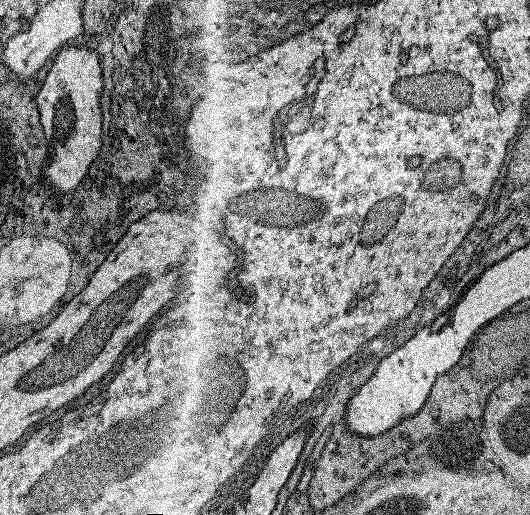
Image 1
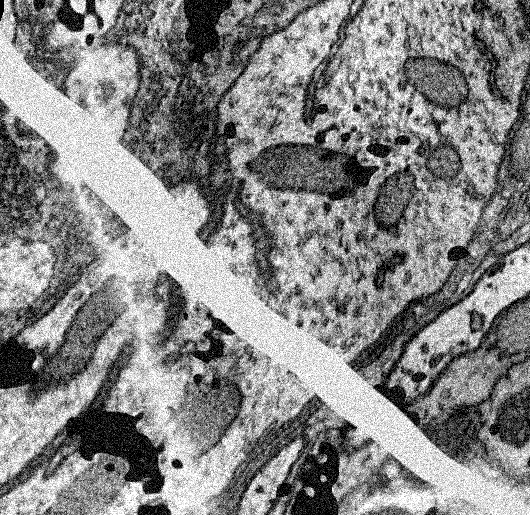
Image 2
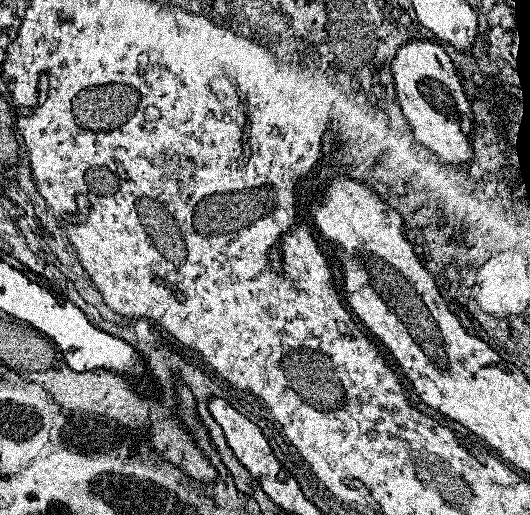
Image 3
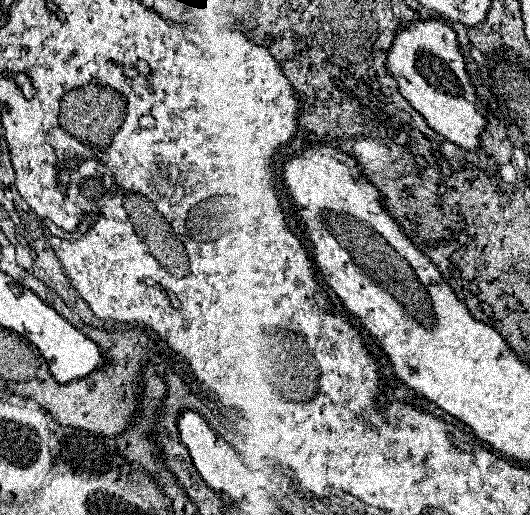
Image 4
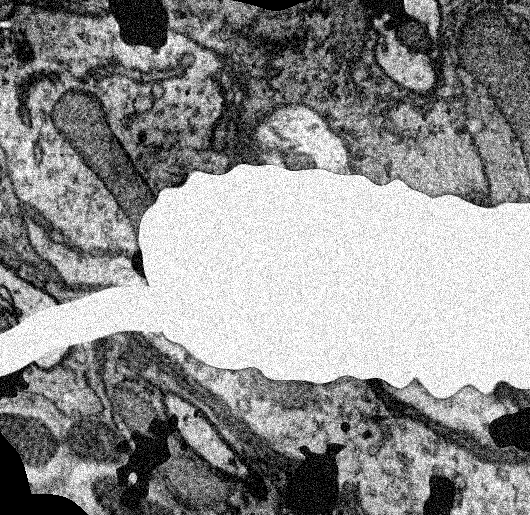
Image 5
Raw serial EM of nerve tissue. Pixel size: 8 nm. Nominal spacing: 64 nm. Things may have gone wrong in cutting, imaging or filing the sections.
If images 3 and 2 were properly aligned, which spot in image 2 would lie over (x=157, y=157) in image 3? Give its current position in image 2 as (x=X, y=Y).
(x=399, y=127)

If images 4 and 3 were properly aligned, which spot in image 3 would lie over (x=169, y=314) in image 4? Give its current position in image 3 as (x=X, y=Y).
(x=171, y=309)

